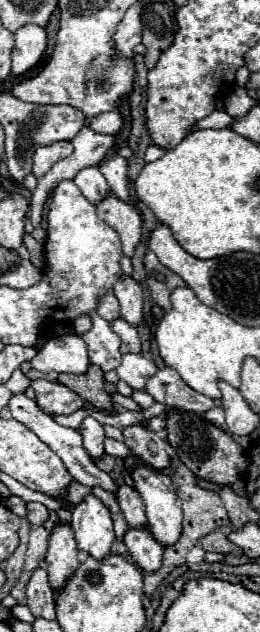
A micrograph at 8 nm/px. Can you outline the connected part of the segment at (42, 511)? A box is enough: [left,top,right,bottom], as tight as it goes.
[26,503,50,527]

